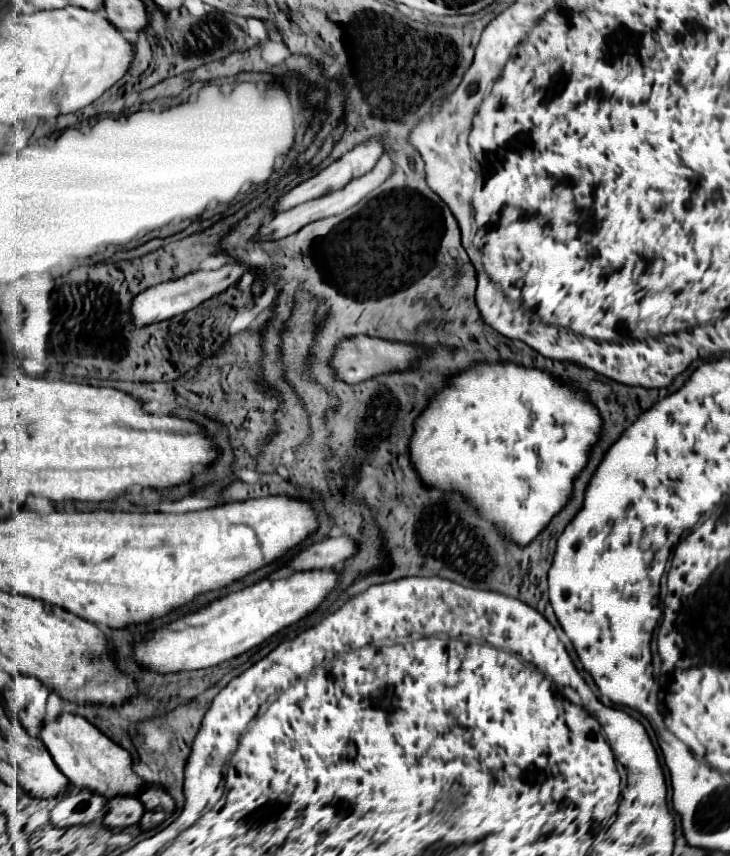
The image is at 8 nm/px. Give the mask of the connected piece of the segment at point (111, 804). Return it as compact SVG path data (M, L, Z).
M110 798L108 800L108 814L104 816L104 826L114 828L128 828L142 820L144 804L138 798Z

